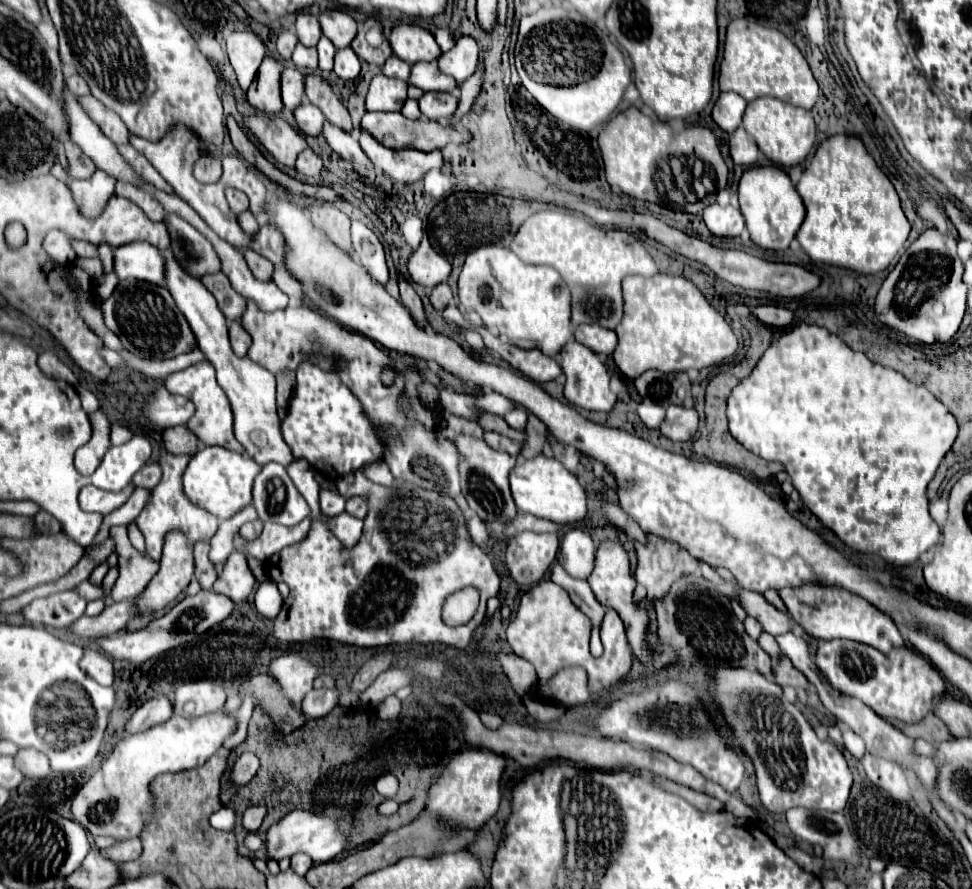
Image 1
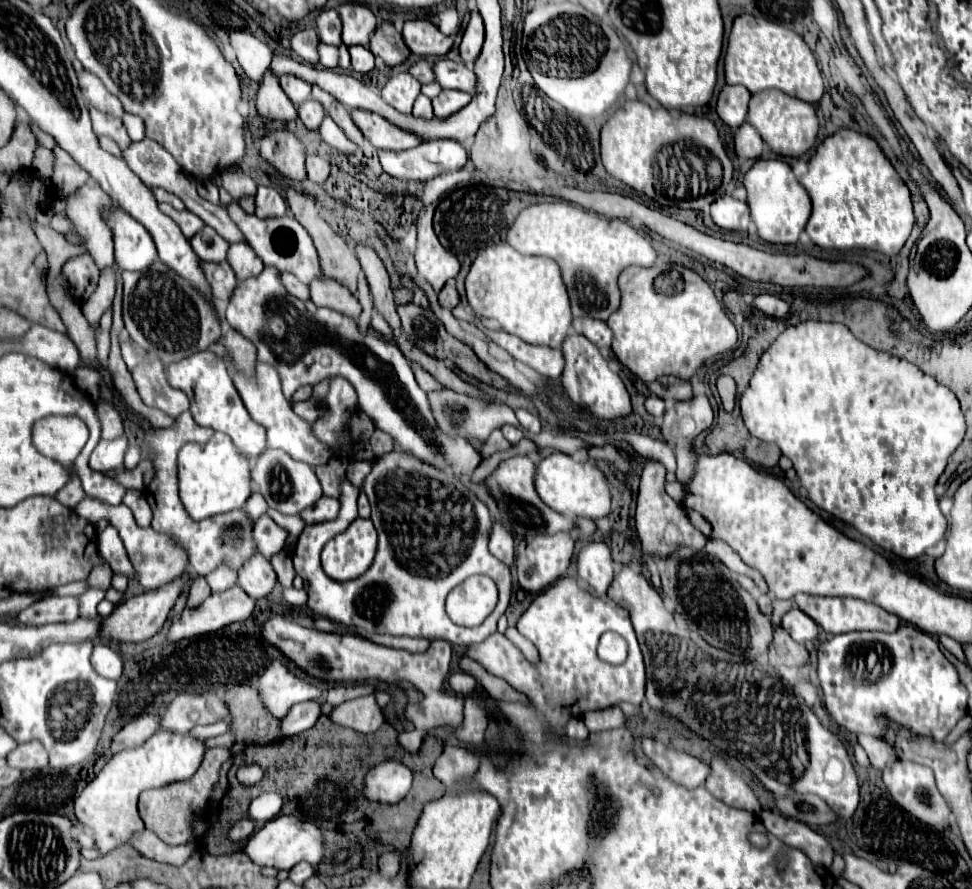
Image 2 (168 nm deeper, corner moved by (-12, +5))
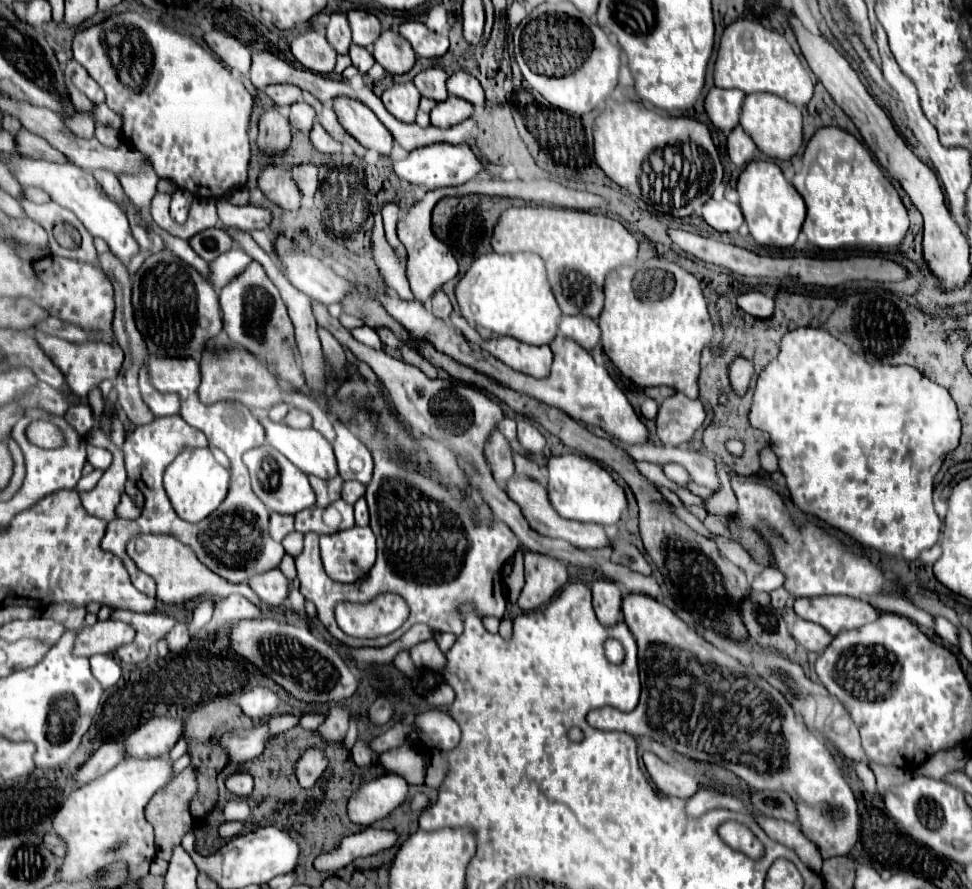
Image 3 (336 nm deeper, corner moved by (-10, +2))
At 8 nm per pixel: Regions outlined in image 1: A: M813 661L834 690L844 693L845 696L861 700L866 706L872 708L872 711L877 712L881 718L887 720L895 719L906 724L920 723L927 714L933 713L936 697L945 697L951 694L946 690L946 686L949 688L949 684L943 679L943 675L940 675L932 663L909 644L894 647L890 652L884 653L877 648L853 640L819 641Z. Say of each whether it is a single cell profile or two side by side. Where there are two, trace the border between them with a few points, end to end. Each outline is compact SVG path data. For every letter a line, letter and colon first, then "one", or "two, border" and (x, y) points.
A: one

